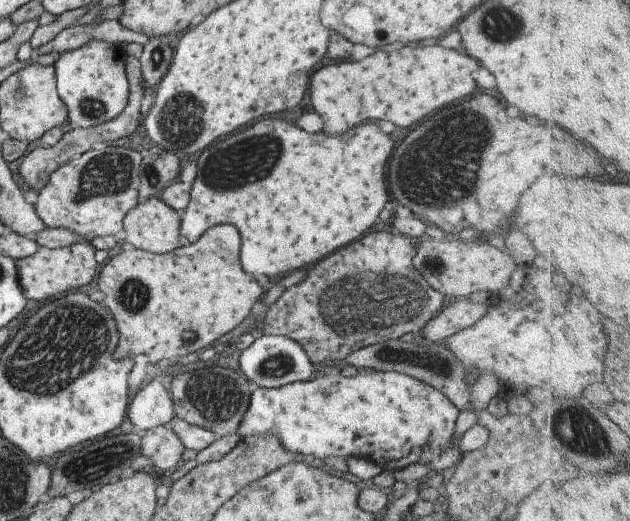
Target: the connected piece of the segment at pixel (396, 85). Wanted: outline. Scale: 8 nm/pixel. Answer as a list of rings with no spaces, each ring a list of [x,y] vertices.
[[[397,46],[397,50],[381,50],[359,62],[349,60],[321,66],[309,77],[309,100],[313,110],[321,116],[323,130],[327,134],[341,134],[363,120],[389,120],[399,128],[407,128],[425,118],[429,112],[469,96],[475,90],[475,82],[471,78],[475,68],[477,62],[473,58],[441,46]]]

